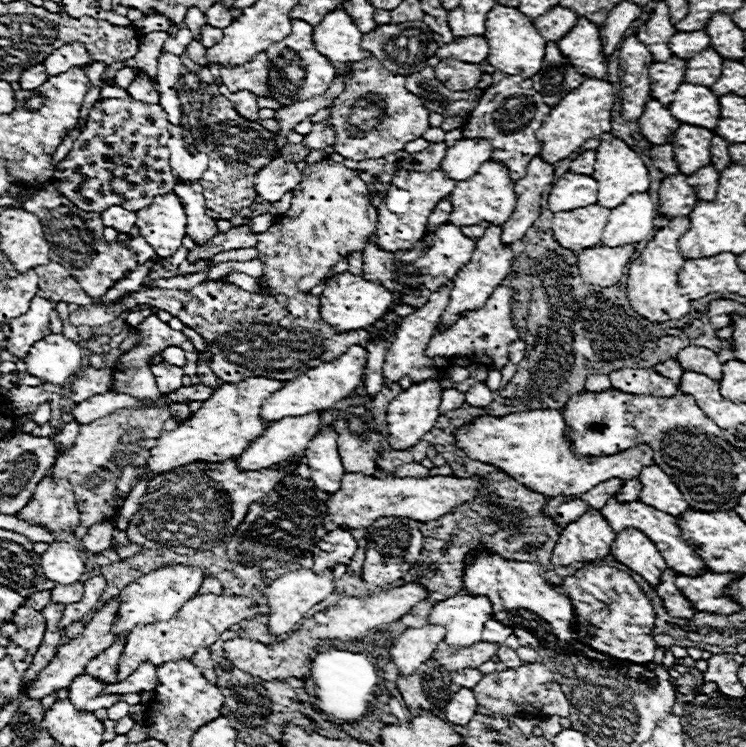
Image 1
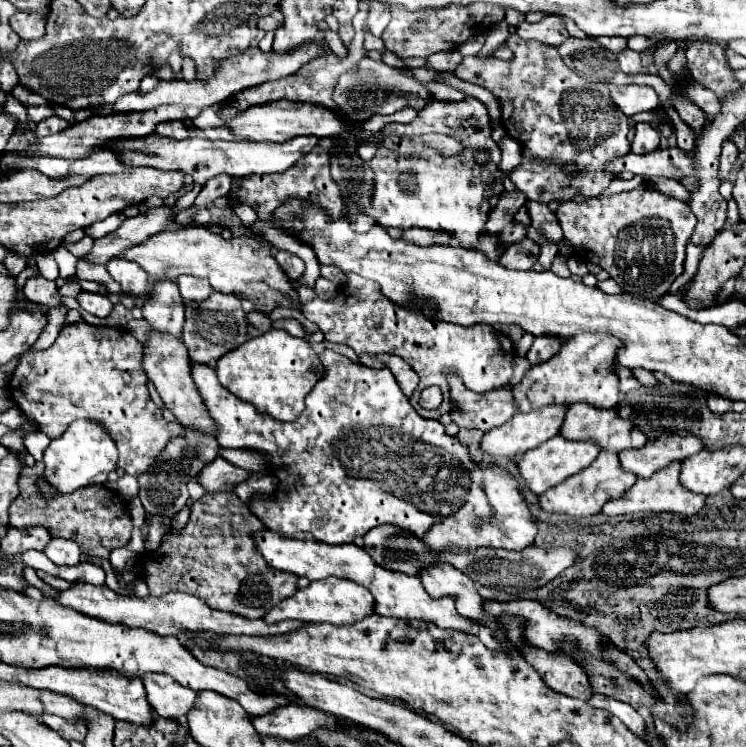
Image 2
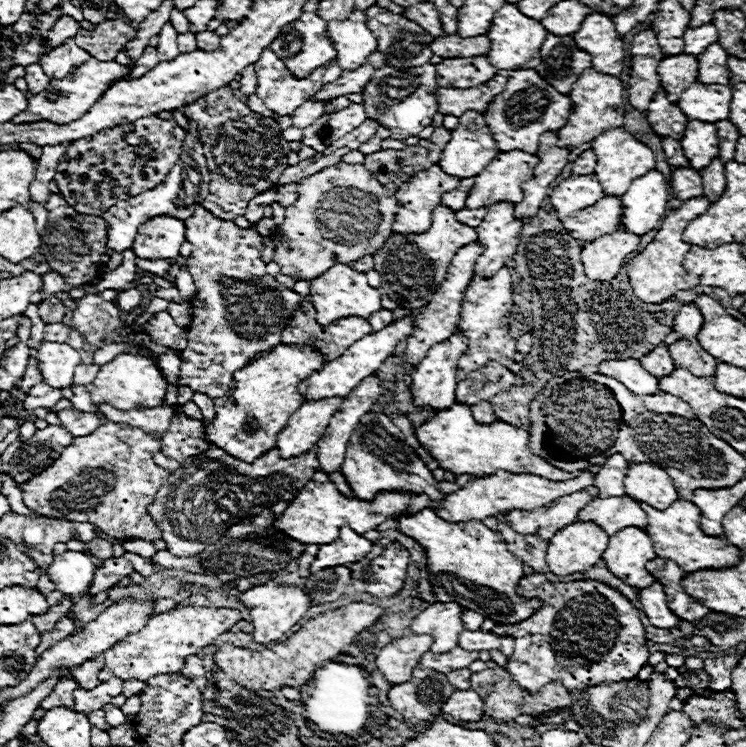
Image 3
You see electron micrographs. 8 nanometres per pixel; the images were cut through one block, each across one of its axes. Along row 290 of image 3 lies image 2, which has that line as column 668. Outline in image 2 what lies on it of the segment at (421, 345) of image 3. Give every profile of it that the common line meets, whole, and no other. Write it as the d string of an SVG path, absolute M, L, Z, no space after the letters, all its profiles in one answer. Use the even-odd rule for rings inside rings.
M694 434L688 436L662 436L656 440L648 440L642 448L638 450L624 450L620 452L620 462L624 470L634 472L638 478L648 478L654 472L662 470L674 460L684 460L690 454L696 454L704 448L702 440L696 438Z

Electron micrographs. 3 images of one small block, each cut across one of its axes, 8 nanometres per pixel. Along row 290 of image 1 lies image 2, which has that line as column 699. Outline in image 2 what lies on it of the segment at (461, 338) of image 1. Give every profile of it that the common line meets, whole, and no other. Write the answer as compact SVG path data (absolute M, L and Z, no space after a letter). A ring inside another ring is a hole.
M680 462L668 464L664 470L658 470L650 478L638 478L638 482L622 496L604 504L602 514L618 516L618 514L634 514L634 512L672 512L682 516L694 516L702 510L706 496L684 490L680 484Z

